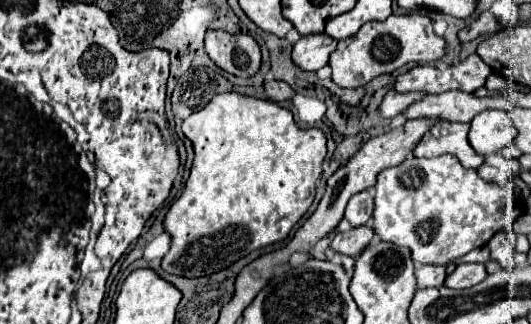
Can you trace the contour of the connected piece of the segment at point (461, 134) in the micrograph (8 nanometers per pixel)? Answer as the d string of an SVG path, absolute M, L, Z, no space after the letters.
M437 121L425 133L421 143L415 147L415 157L439 157L445 153L455 155L467 169L477 169L485 163L485 159L475 153L467 141L469 123L447 123Z

